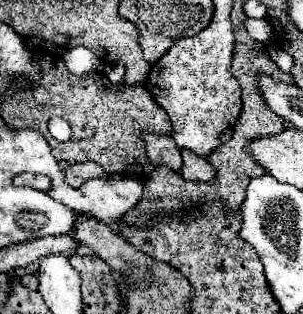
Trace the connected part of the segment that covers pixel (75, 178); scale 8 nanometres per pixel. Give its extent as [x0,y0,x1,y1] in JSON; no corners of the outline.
[63,161,107,187]

